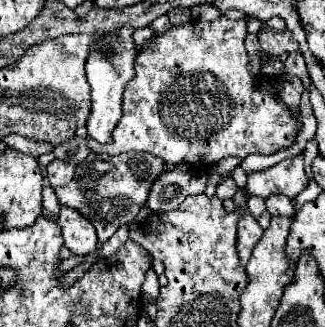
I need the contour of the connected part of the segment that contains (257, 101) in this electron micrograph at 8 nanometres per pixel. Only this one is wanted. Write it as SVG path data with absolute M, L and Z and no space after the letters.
M221 16L213 22L173 26L163 36L153 36L155 32L151 28L139 28L133 32L135 50L139 54L135 58L135 76L123 90L123 116L113 130L111 144L103 146L89 140L93 152L111 156L129 150L149 152L171 166L185 162L195 170L207 170L211 164L217 164L227 156L245 158L249 154L275 154L295 142L299 124L295 122L293 112L285 102L267 94L249 70L249 56L243 44L247 36L245 20L229 20Z

